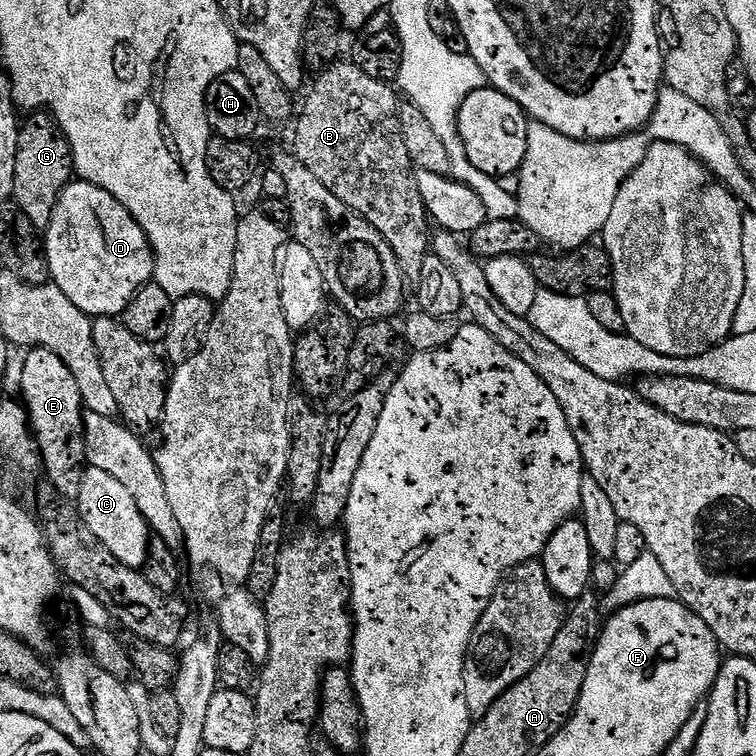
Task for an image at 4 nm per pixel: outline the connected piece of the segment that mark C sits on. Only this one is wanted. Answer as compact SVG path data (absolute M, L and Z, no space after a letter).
M91 466L84 469L84 481L78 497L80 516L94 530L94 538L114 554L118 562L137 570L143 569L148 557L148 537L150 529L146 518L142 518L142 510L134 503L134 498L122 486L122 482L110 478L106 470L98 470Z

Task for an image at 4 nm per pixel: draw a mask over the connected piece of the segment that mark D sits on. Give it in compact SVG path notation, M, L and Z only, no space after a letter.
M79 178L62 190L42 239L51 283L62 290L78 310L93 318L119 317L128 301L153 279L156 271L156 256L148 235L138 226L130 210L106 190Z

